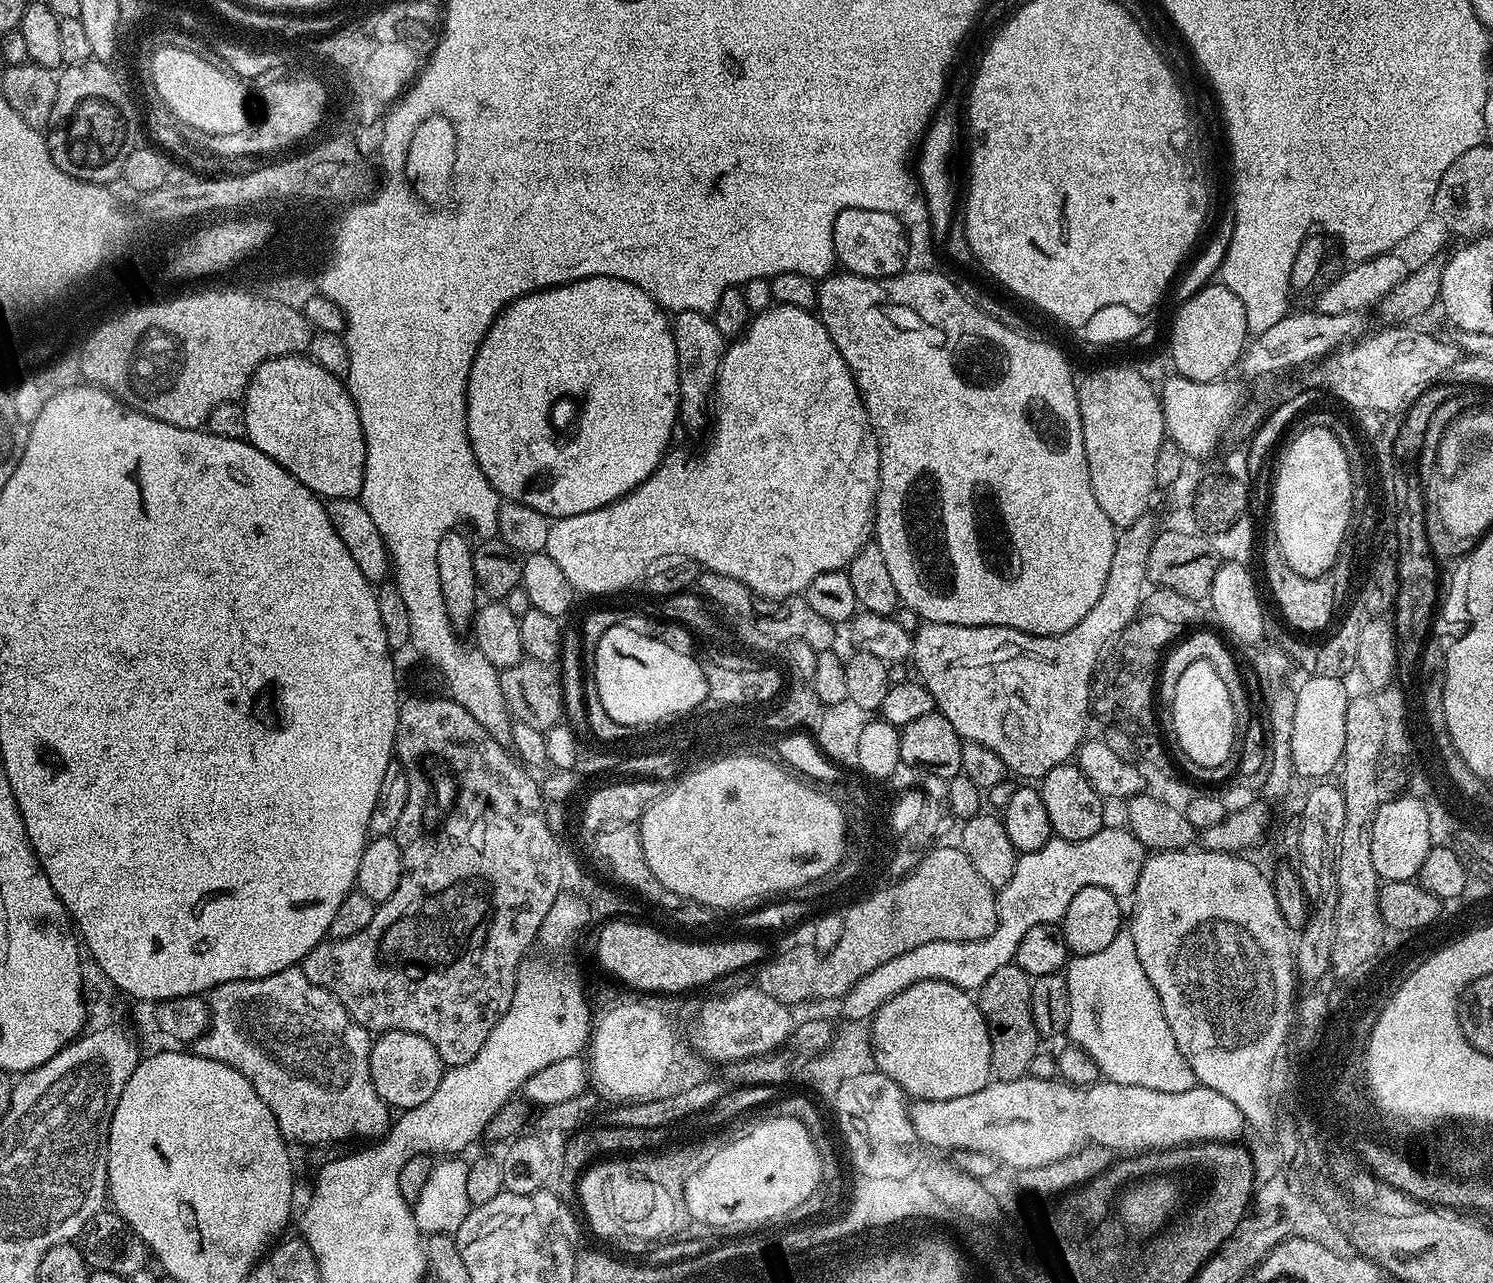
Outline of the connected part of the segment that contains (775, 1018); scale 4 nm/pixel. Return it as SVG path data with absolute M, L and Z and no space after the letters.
M751 987L736 988L725 996L712 996L709 1000L699 1001L691 1032L691 1047L709 1062L731 1062L775 1053L792 1034L793 1009L778 1002L778 998L770 998L770 994L760 987Z

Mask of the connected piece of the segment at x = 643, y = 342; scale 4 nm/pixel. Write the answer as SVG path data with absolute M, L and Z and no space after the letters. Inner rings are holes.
M585 276L584 279L576 280L573 284L558 284L555 288L542 288L540 291L532 292L528 296L518 297L514 303L507 304L507 306L501 310L500 315L496 317L496 321L488 327L488 333L485 334L484 340L478 346L476 357L470 366L466 418L468 419L470 446L474 450L474 458L478 462L478 466L485 470L493 470L492 468L516 468L516 492L514 492L514 499L518 501L519 504L530 506L549 518L586 514L590 510L598 510L602 506L620 500L626 494L633 492L642 482L646 482L646 478L650 478L650 474L656 472L656 468L662 463L666 453L669 451L670 445L668 445L668 443L672 440L672 431L678 428L679 415L680 391L678 390L678 354L674 350L674 334L672 333L669 313L665 312L659 304L656 304L654 298L650 298L650 294L646 294L646 290L642 290L638 286L634 286L631 282L623 280L622 278L614 278L613 276Z

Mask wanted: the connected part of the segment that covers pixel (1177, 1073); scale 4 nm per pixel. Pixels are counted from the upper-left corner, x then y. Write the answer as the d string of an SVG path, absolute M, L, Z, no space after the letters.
M1121 930L1114 942L1110 942L1106 950L1098 950L1098 954L1072 956L1066 965L1066 979L1070 994L1067 1035L1072 1036L1071 1043L1075 1047L1086 1050L1090 1058L1094 1058L1105 1081L1146 1086L1163 1092L1181 1092L1189 1088L1193 1074L1182 1066L1180 1056L1173 1047L1174 1034L1170 1034L1170 1026L1162 1014L1162 1002L1158 1002L1158 994L1154 986L1150 986L1150 978L1146 978L1146 970L1142 970L1142 962L1138 962L1138 950L1134 950L1131 931Z

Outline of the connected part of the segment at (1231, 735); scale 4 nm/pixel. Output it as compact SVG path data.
M1199 660L1186 666L1182 678L1178 678L1178 686L1174 686L1172 714L1171 735L1176 738L1177 749L1186 758L1206 768L1224 768L1227 765L1238 744L1234 702L1230 702L1230 694L1210 662Z

